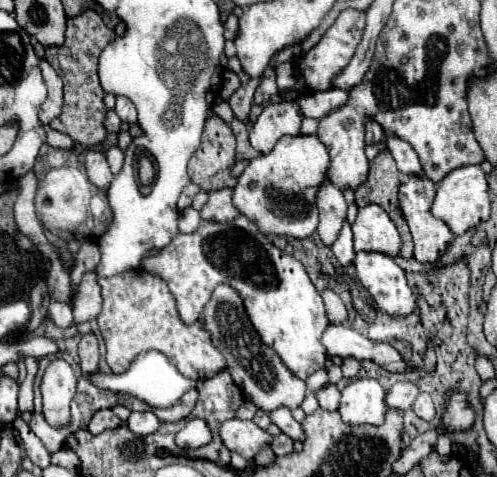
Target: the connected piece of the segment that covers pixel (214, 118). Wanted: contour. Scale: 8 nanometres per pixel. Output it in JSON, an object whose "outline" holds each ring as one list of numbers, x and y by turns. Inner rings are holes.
{"outline":[[211,114,205,122,203,140,199,150,189,162,191,180,201,186,203,192,235,186,237,178,231,176,235,164,235,136,229,124,217,114]]}

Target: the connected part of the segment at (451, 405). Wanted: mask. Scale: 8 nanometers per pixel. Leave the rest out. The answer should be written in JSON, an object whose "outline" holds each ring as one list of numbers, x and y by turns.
{"outline":[[461,392,449,394,449,402,443,414,445,426,449,426,451,430,467,430,473,426,473,420,475,420,475,410,467,404,467,396]]}

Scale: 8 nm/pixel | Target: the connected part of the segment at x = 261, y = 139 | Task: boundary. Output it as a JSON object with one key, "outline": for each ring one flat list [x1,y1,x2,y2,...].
{"outline":[[283,100,279,104,269,104,263,108,261,116,249,130,249,142,255,150,261,154,271,152,279,136,285,134,299,134,303,114,297,116,297,102,295,100]]}

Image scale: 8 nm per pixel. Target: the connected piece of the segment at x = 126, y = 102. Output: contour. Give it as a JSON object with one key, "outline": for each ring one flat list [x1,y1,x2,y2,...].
{"outline":[[117,98,115,112,119,114,119,118,123,122,129,122,129,124,137,122,137,108,135,108,135,104,129,98]]}

